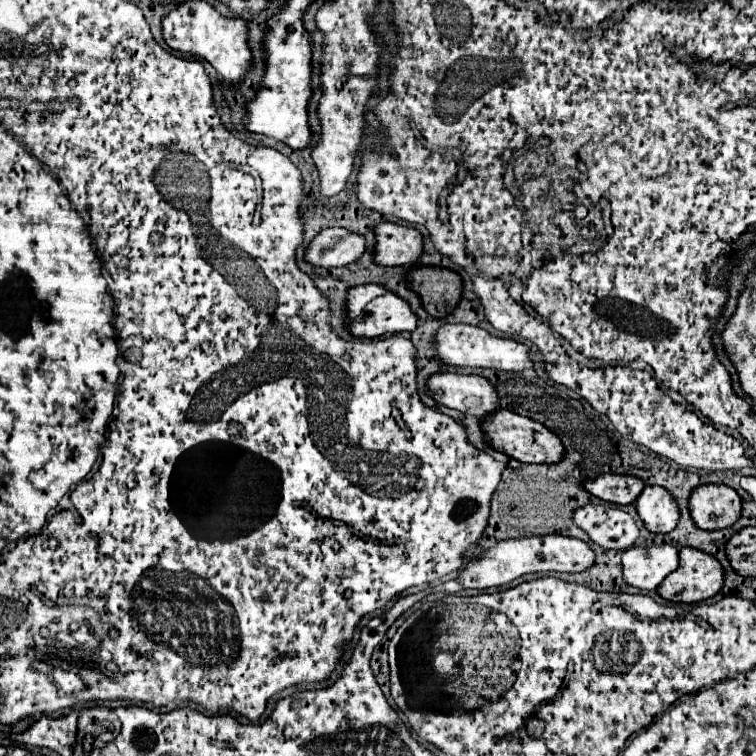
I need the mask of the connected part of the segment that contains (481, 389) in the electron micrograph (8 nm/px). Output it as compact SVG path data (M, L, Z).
M434 373L426 381L426 393L430 393L438 405L476 417L484 417L498 407L498 393L494 385L472 373Z

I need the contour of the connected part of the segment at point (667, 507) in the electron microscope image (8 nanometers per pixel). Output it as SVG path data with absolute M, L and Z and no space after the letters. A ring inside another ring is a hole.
M644 487L634 507L650 533L670 533L678 523L678 505L662 487Z

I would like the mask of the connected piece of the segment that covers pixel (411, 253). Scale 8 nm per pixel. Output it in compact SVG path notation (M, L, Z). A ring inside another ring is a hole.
M380 223L374 227L374 261L382 267L412 265L422 255L422 235L414 227L398 223Z

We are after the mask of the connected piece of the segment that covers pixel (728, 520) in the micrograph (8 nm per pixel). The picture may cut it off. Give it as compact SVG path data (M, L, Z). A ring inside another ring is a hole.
M698 485L690 495L690 517L704 531L730 527L740 519L740 511L742 501L738 493L726 485Z

